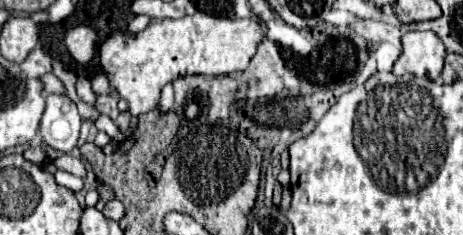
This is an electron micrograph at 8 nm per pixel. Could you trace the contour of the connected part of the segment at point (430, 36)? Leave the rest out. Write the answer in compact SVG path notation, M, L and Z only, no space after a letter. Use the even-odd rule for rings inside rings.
M406 32L402 36L402 54L394 64L394 74L412 72L416 76L436 78L442 72L446 48L436 32Z

